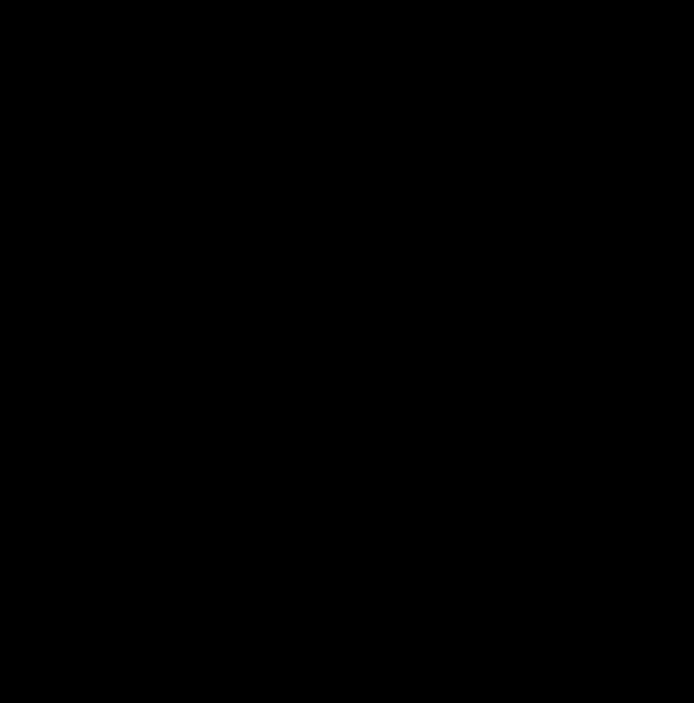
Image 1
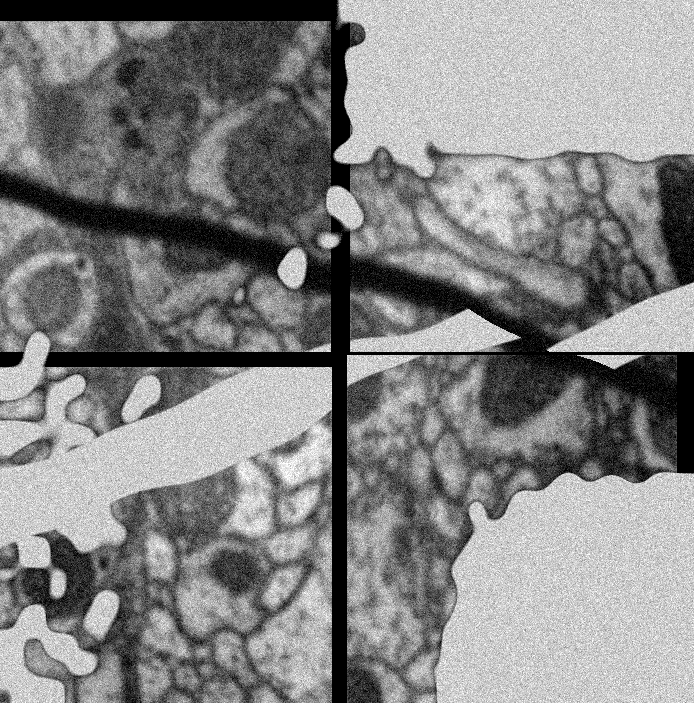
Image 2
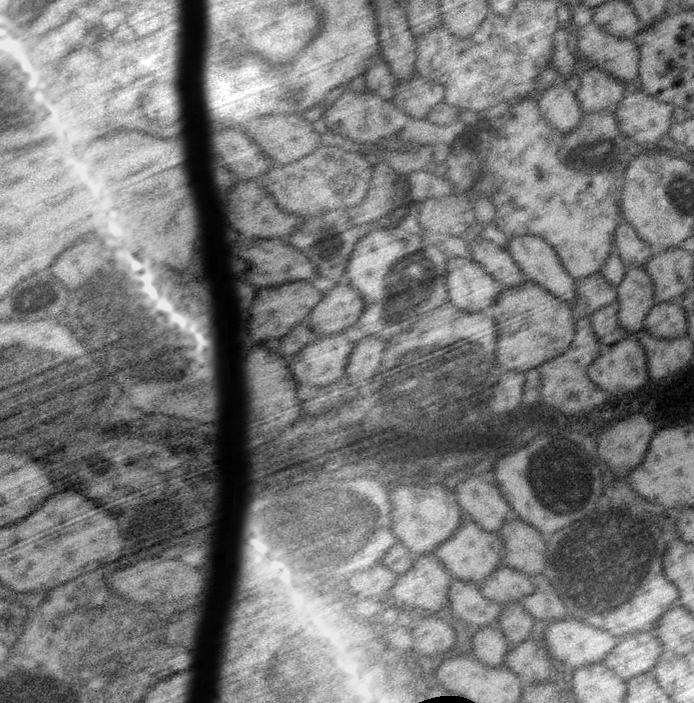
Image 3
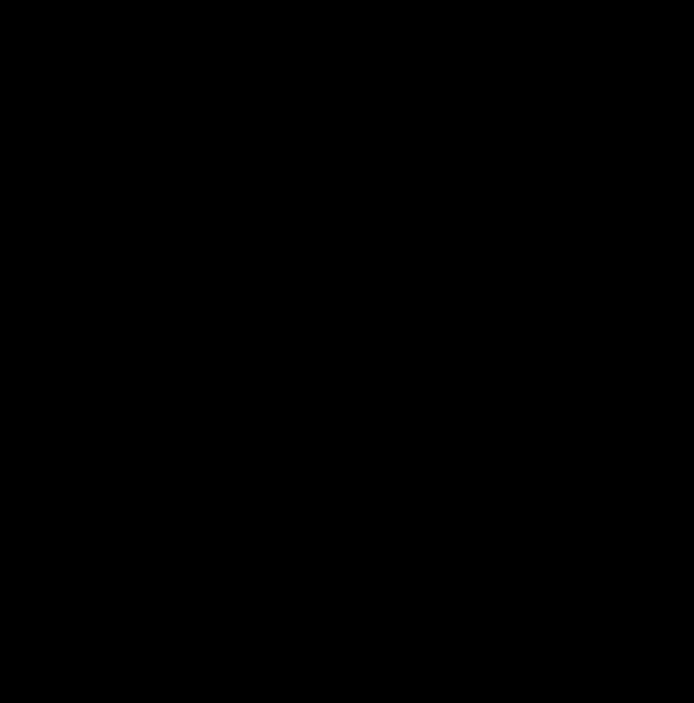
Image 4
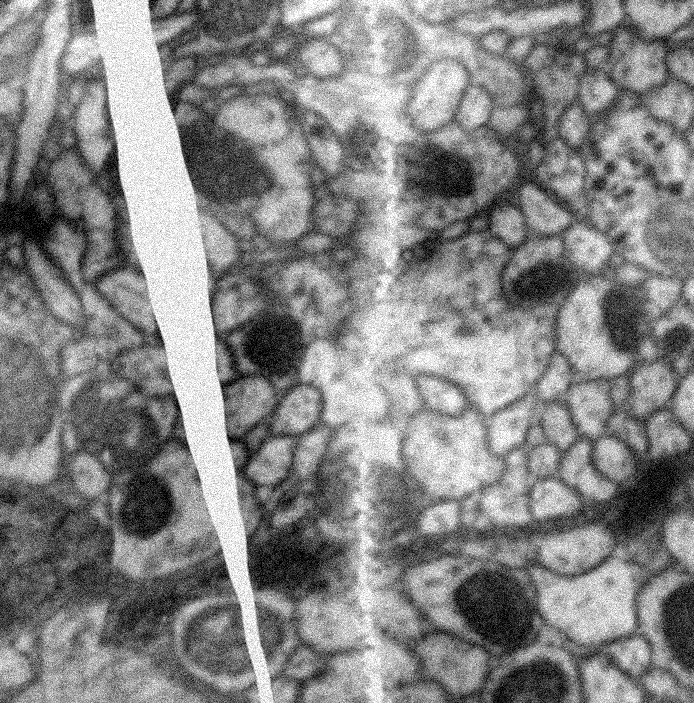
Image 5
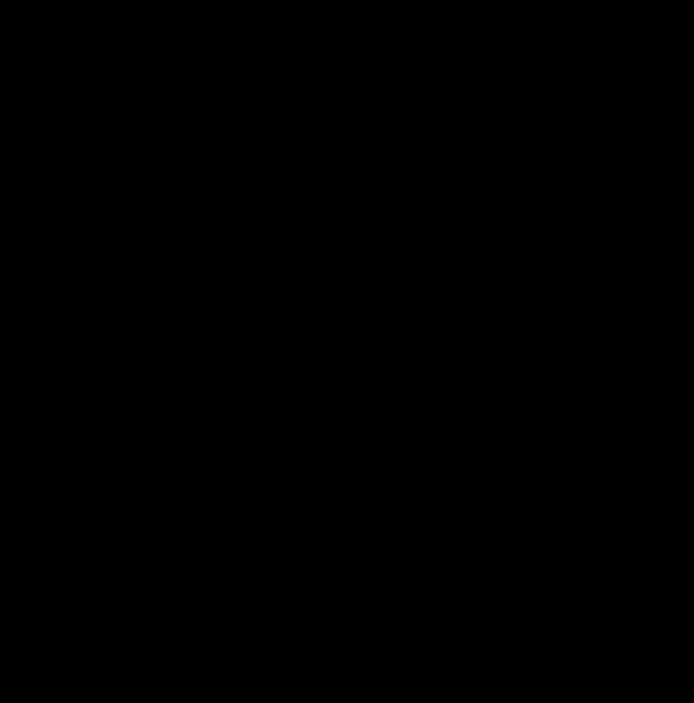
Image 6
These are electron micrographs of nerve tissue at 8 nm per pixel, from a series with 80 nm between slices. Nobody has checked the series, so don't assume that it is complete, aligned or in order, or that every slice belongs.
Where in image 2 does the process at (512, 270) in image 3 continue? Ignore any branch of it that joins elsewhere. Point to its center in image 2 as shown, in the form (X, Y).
(283, 545)

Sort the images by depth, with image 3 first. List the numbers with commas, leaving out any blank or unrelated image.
3, 5, 2

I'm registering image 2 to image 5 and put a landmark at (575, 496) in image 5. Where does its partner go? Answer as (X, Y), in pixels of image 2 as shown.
(143, 701)

